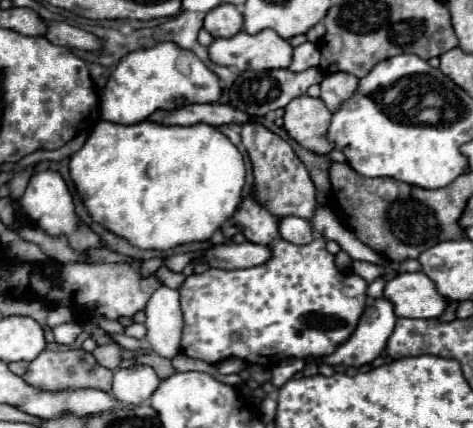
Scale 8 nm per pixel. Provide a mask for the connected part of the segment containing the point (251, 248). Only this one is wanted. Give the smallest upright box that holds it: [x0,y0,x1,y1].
[206,243,272,269]

